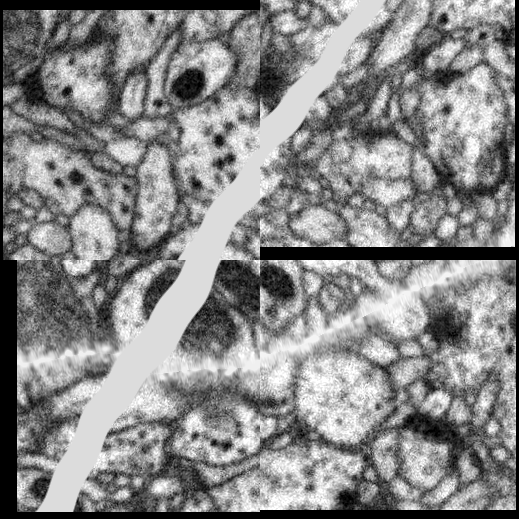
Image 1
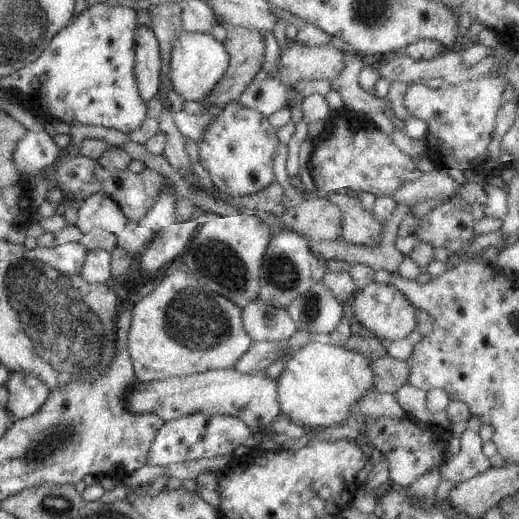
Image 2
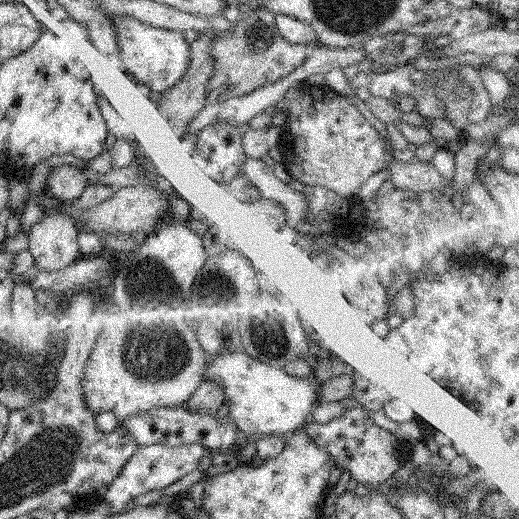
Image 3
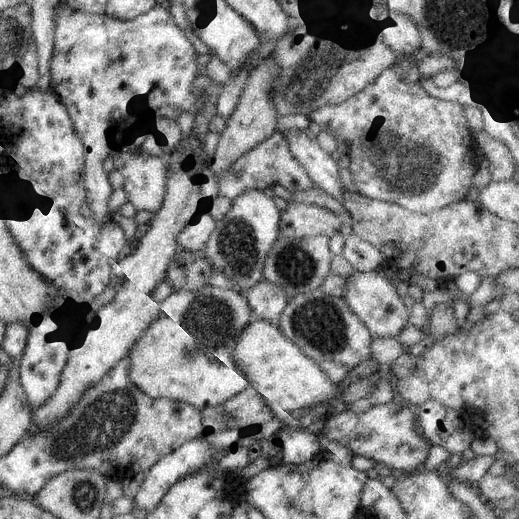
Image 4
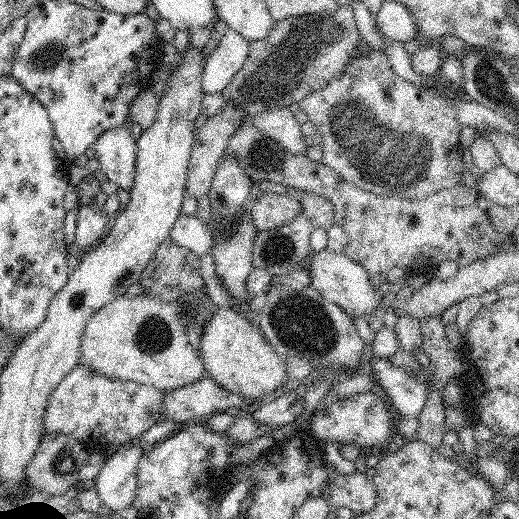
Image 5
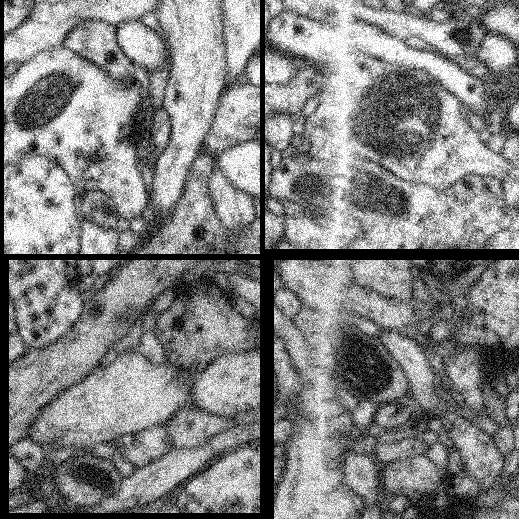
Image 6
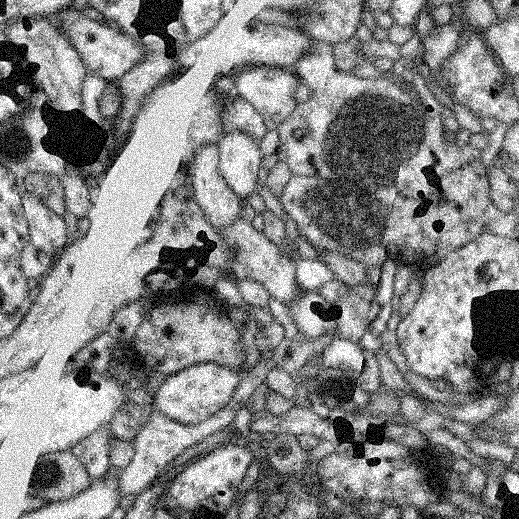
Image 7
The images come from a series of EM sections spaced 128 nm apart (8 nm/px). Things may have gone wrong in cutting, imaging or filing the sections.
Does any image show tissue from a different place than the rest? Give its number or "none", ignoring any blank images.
none

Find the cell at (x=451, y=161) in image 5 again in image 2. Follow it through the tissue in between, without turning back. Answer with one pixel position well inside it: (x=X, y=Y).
(x=350, y=159)

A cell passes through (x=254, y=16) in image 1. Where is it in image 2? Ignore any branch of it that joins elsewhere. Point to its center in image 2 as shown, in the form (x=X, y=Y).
(x=245, y=47)

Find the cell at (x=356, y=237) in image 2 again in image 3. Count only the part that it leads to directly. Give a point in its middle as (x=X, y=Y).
(x=263, y=177)

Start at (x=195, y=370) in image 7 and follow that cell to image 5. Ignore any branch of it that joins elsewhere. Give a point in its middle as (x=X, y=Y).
(x=237, y=357)

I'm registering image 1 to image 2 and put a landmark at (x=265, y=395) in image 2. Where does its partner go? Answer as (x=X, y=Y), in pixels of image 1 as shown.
(x=267, y=395)

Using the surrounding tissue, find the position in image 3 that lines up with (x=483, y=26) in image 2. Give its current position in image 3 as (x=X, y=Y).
(x=450, y=5)

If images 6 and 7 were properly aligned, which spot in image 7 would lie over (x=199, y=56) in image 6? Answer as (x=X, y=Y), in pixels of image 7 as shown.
(x=148, y=45)

